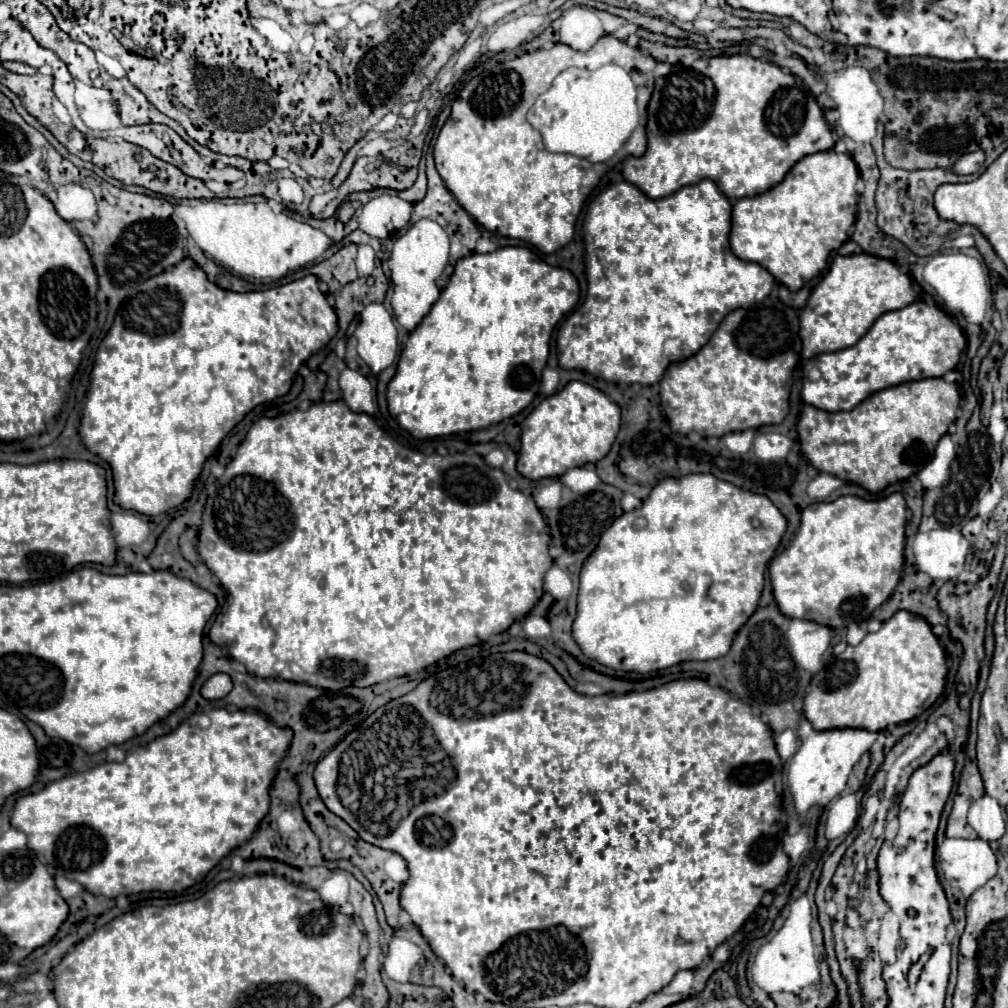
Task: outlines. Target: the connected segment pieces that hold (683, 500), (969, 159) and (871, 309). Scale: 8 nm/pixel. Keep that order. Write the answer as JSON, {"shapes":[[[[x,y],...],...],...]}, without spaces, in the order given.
{"shapes":[[[[686,474],[680,478],[664,478],[660,480],[650,496],[642,502],[640,508],[632,512],[624,512],[620,518],[612,522],[612,528],[600,536],[598,546],[594,552],[586,558],[582,570],[580,570],[580,588],[578,588],[578,602],[576,602],[576,618],[572,622],[572,638],[580,646],[586,658],[596,660],[602,666],[614,668],[614,670],[624,670],[624,672],[654,672],[662,668],[670,668],[674,664],[686,662],[686,660],[714,660],[722,658],[732,644],[734,634],[738,628],[754,614],[762,586],[764,586],[764,572],[774,556],[780,538],[786,530],[786,518],[780,514],[780,510],[766,498],[748,490],[742,490],[730,482],[718,480],[712,474]]],[[[976,150],[976,152],[970,152],[970,154],[964,154],[960,156],[960,160],[956,160],[956,164],[952,166],[952,172],[954,174],[974,174],[980,170],[980,166],[984,164],[984,152],[982,150]]],[[[852,254],[852,256],[836,256],[830,264],[828,274],[820,280],[820,284],[812,290],[802,314],[800,314],[800,340],[802,340],[802,352],[800,356],[804,360],[822,354],[822,352],[838,352],[844,348],[854,346],[874,324],[878,316],[890,310],[904,308],[912,304],[916,298],[916,292],[912,290],[912,280],[908,274],[904,274],[894,262],[870,254]]]]}

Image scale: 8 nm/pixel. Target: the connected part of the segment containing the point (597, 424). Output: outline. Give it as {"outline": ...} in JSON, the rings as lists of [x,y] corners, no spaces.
{"outline":[[[568,382],[560,392],[544,398],[522,422],[516,470],[530,480],[558,478],[570,468],[602,460],[616,440],[620,408],[604,392],[584,384]]]}

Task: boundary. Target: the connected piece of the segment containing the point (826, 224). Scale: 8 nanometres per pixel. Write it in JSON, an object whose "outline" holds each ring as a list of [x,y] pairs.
{"outline":[[[828,150],[804,156],[780,184],[732,206],[728,240],[734,256],[764,266],[788,290],[800,290],[826,268],[830,252],[848,240],[848,230],[856,220],[858,178],[850,154]]]}

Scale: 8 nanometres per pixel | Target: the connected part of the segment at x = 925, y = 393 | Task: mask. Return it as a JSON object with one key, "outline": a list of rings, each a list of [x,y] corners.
{"outline":[[[926,378],[898,384],[868,396],[850,412],[826,412],[804,406],[796,432],[806,460],[820,472],[858,484],[872,494],[918,474],[932,458],[938,440],[948,432],[960,408],[956,384]]]}

